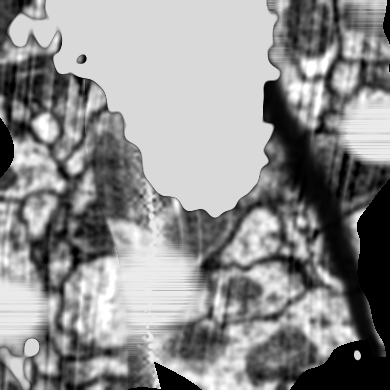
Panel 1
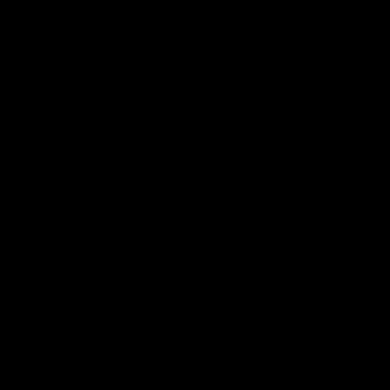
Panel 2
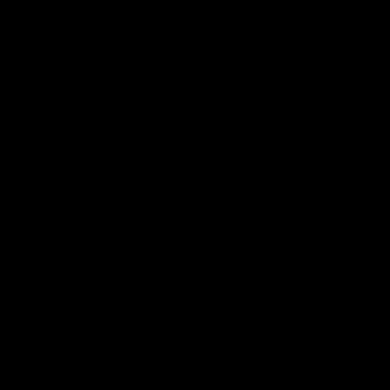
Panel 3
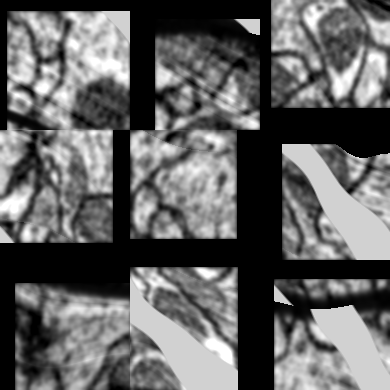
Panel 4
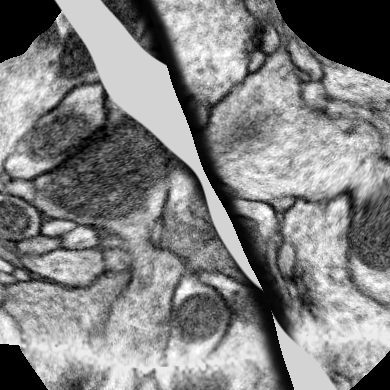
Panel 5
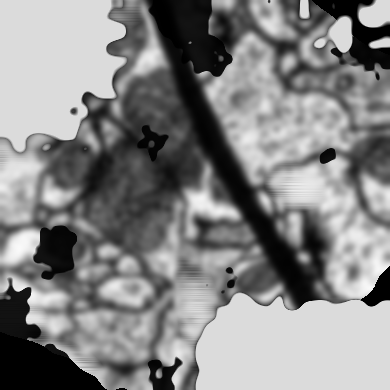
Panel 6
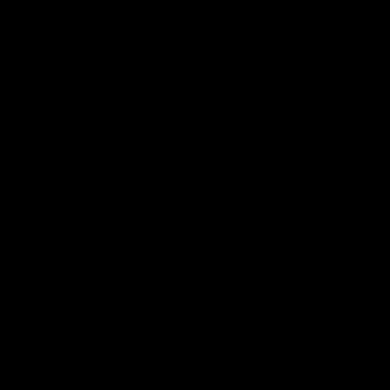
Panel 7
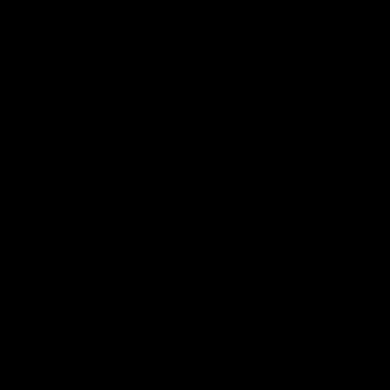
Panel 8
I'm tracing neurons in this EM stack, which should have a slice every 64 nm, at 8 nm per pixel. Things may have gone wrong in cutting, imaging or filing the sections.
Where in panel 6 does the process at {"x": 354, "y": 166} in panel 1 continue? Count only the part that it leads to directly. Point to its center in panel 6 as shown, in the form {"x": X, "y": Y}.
{"x": 123, "y": 338}

